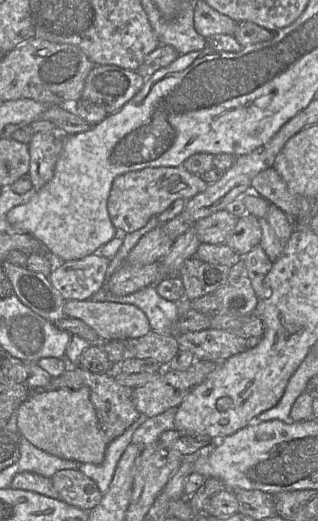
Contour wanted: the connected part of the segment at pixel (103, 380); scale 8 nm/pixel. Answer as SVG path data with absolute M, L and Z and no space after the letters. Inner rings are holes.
M70 366L59 377L52 378L50 383L43 387L31 388L29 395L34 393L53 391L57 389L79 390L87 387L90 390L90 400L95 409L99 426L109 442L115 440L138 419L140 413L136 410L133 400L133 388L120 385L114 379L113 373L93 373L80 366Z

